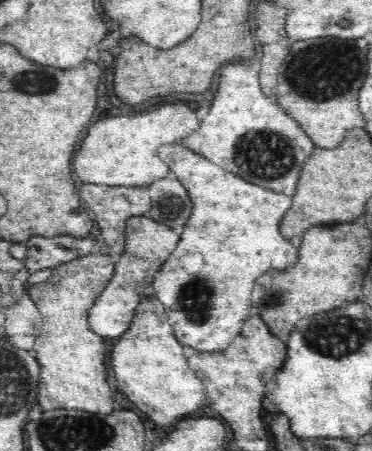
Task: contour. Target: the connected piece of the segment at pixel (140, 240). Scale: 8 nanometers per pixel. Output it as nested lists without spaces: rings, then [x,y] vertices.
[[[147,215],[129,218],[125,234],[127,234],[126,250],[115,264],[116,270],[110,284],[97,298],[88,317],[90,330],[100,336],[108,336],[108,338],[118,338],[130,328],[137,307],[142,298],[147,296],[144,293],[146,288],[153,284],[153,278],[160,271],[160,266],[174,252],[180,240],[180,234],[176,234],[172,228],[164,224],[158,224],[157,220]]]

